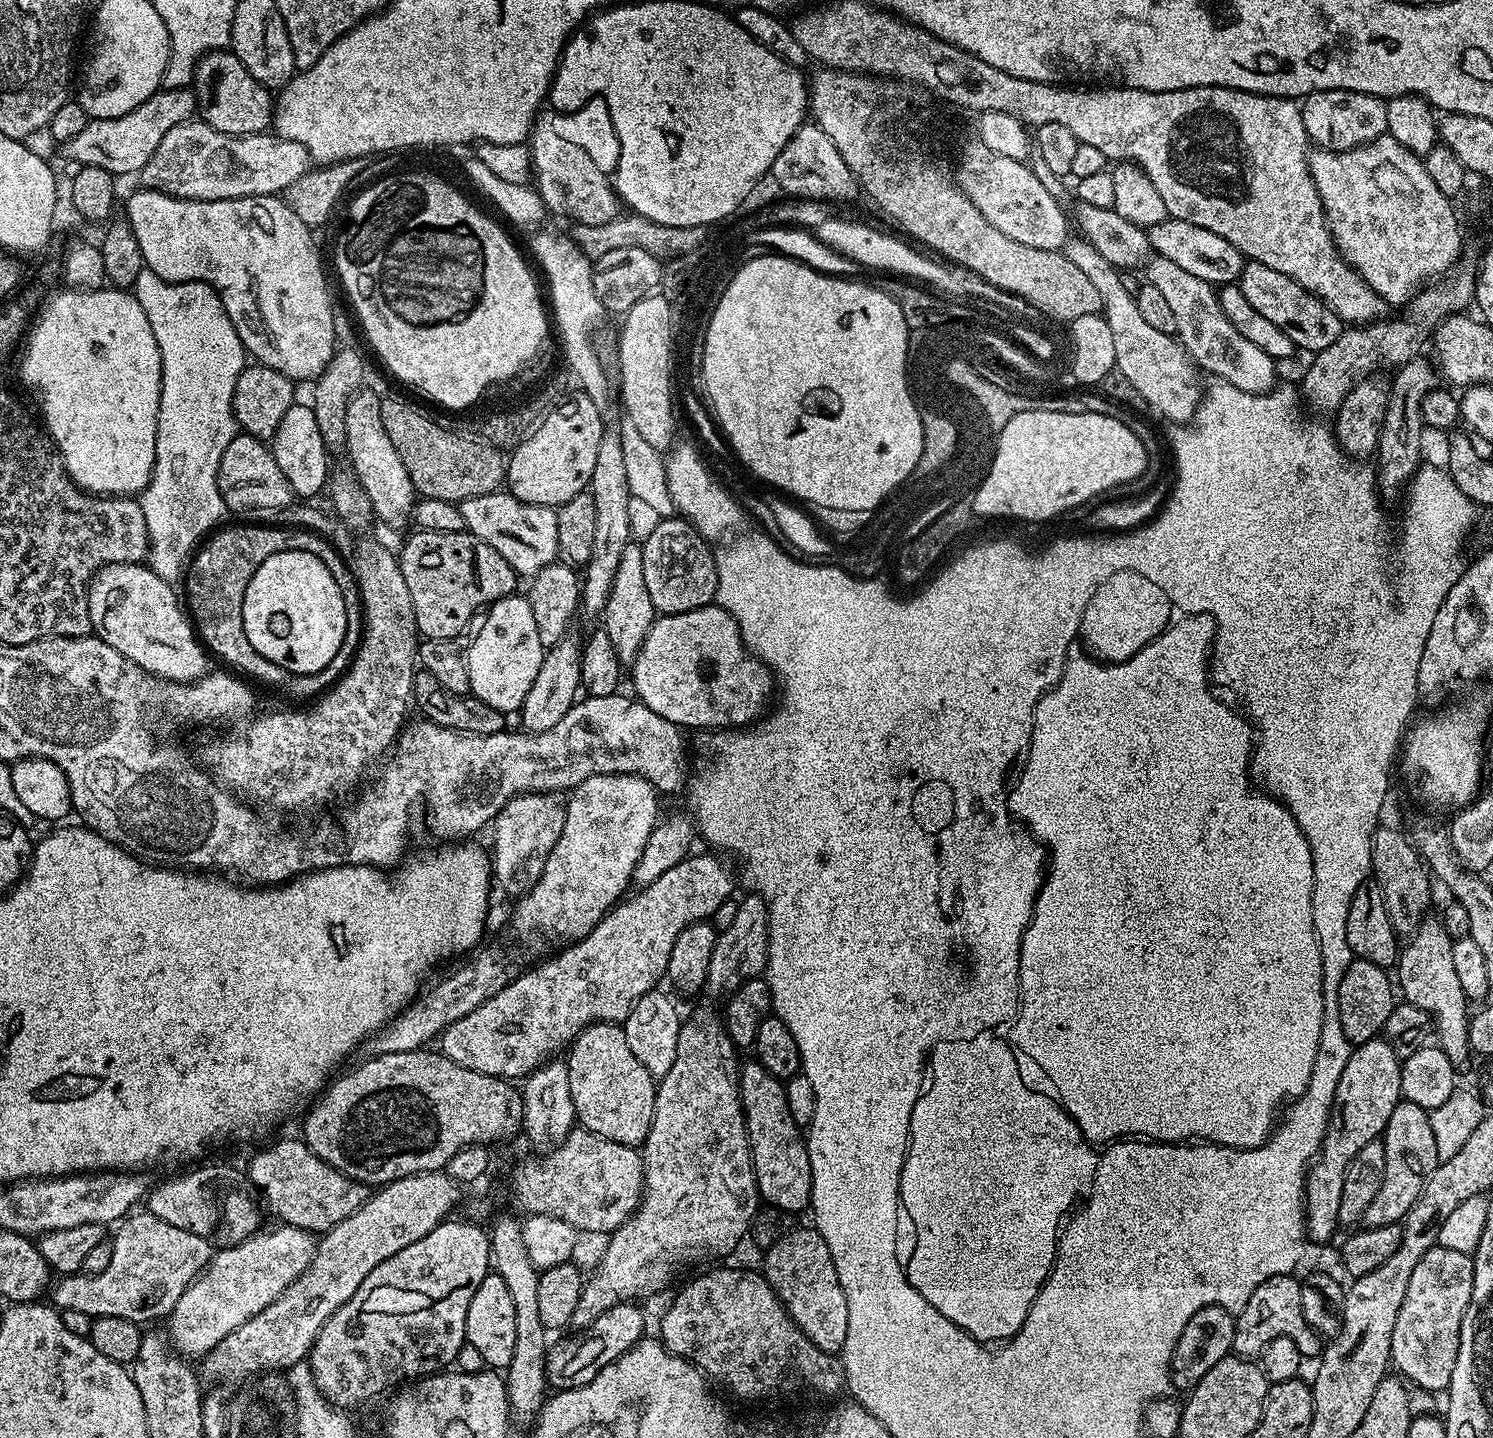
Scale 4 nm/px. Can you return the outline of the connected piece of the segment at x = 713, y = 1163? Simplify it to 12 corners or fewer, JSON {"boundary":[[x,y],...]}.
{"boundary":[[721,1013],[685,1019],[644,1195],[571,1327],[749,1235],[760,1191]]}

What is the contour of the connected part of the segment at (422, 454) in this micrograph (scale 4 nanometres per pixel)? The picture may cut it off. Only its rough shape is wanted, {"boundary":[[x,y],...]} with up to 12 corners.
{"boundary":[[404,396],[382,426],[426,499],[497,491],[506,456]]}

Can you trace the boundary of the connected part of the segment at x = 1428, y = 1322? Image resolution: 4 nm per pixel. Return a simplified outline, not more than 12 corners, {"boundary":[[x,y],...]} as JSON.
{"boundary":[[1435,1246],[1410,1277],[1391,1363],[1450,1386],[1474,1290],[1467,1252]]}

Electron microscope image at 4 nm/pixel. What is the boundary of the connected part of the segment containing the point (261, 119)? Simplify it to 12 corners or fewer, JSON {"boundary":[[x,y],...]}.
{"boundary":[[231,50],[196,61],[199,119],[234,136],[267,133],[274,96]]}

